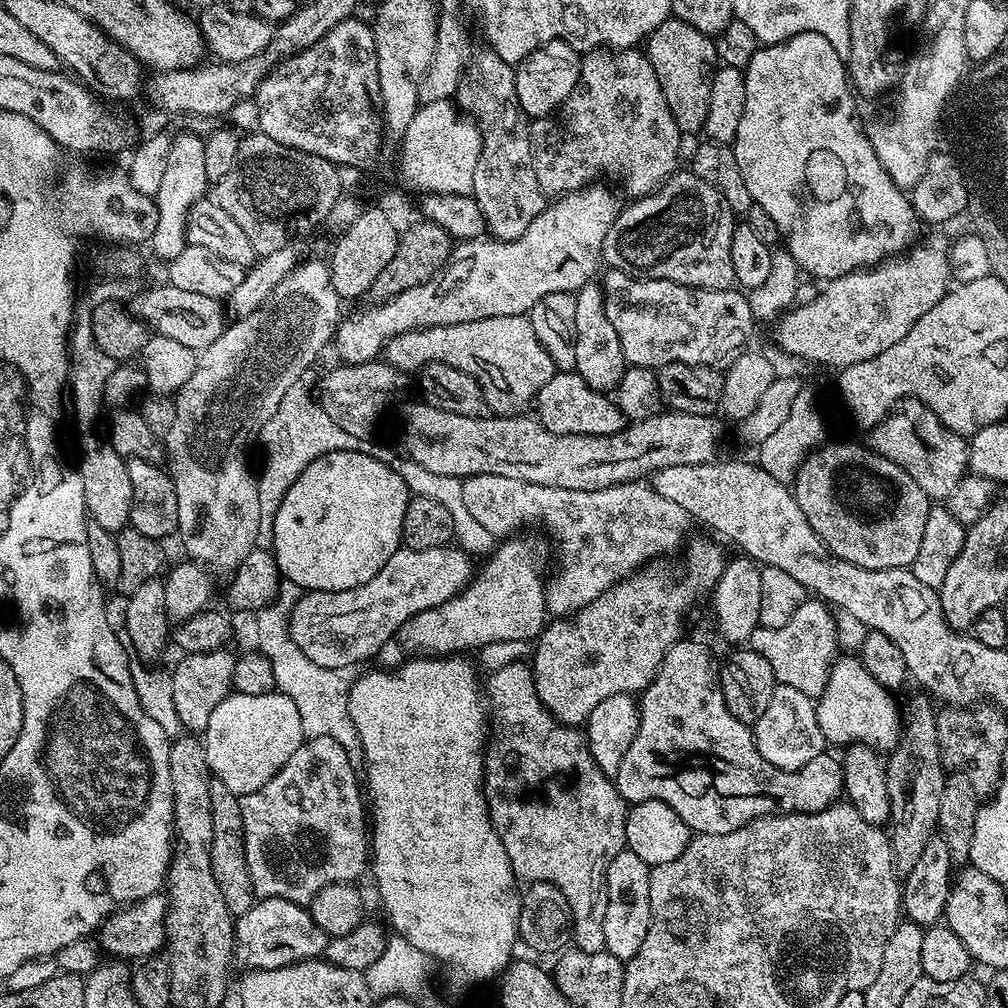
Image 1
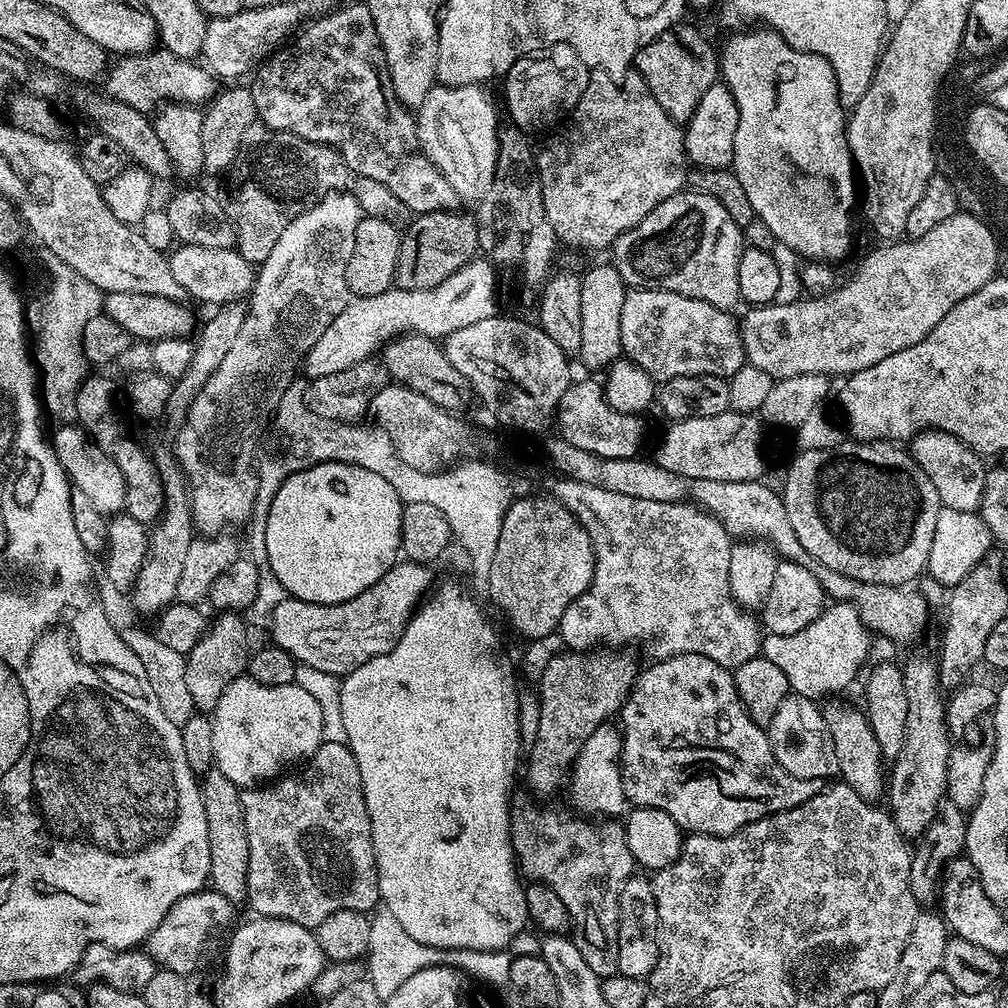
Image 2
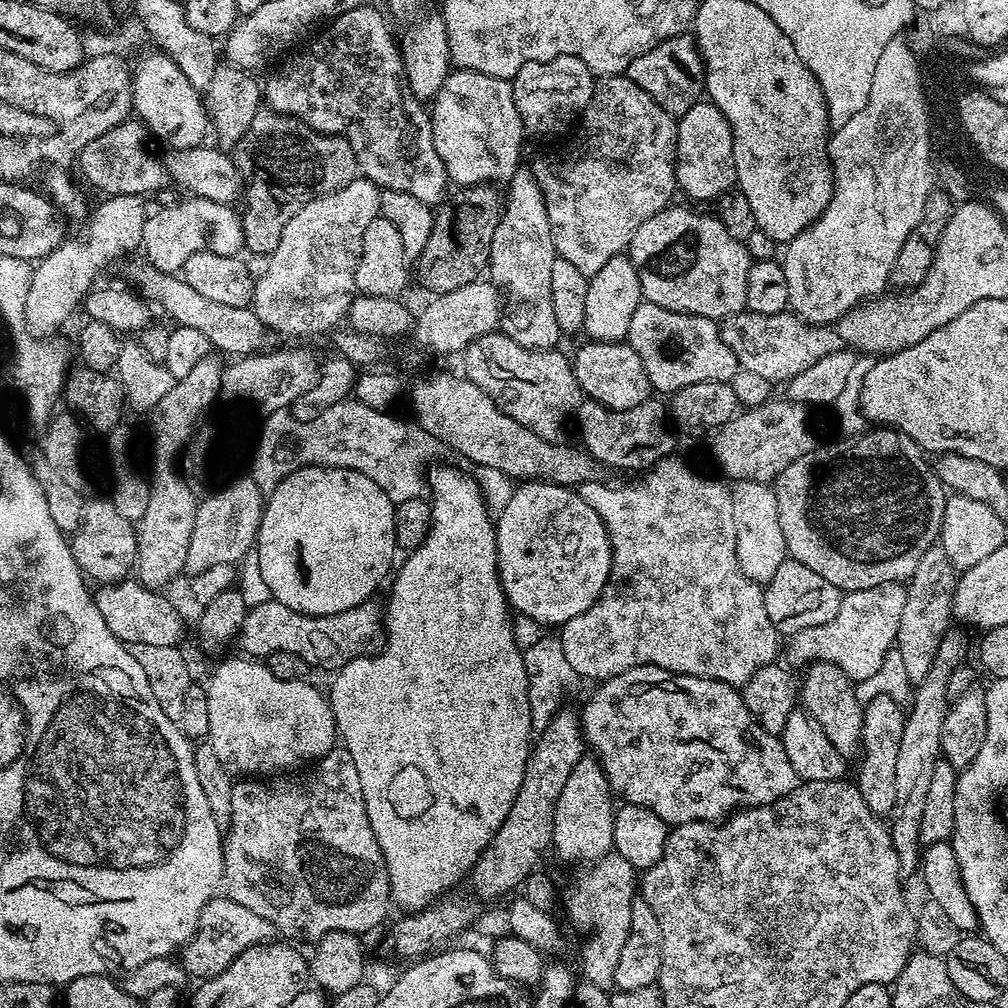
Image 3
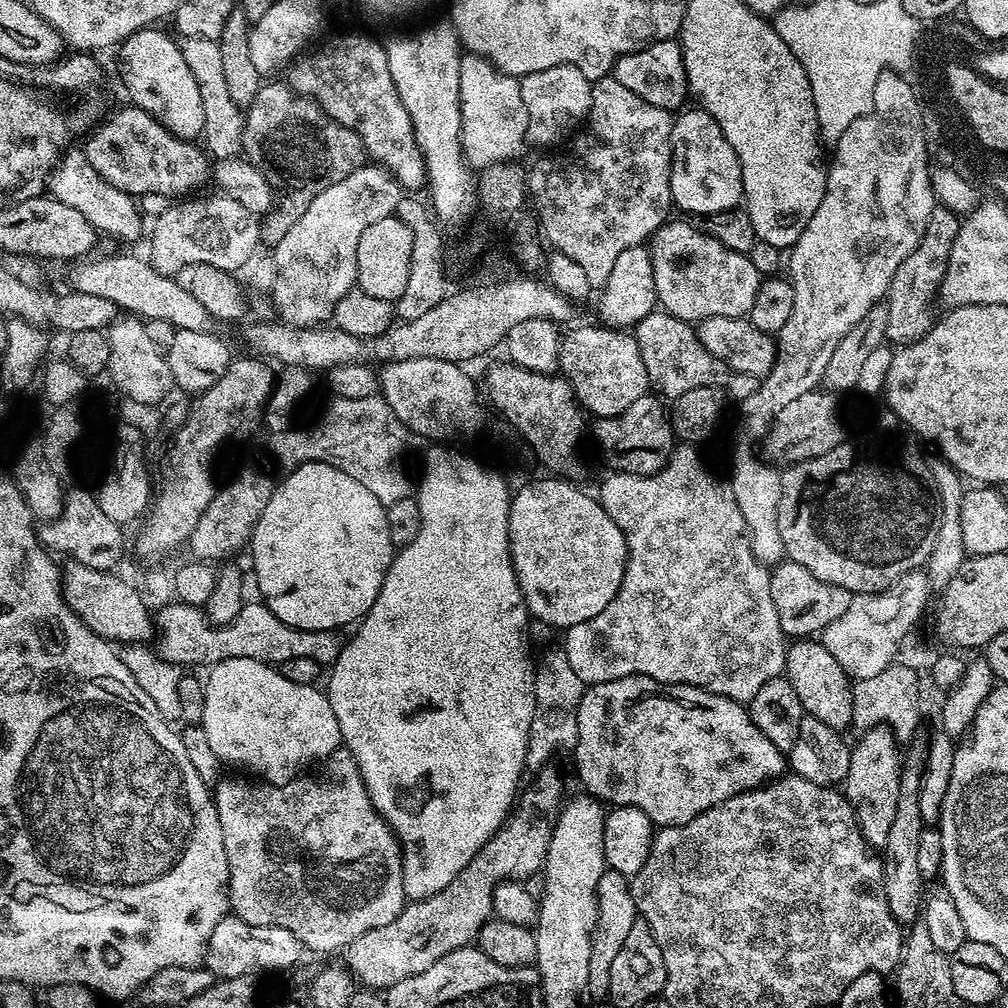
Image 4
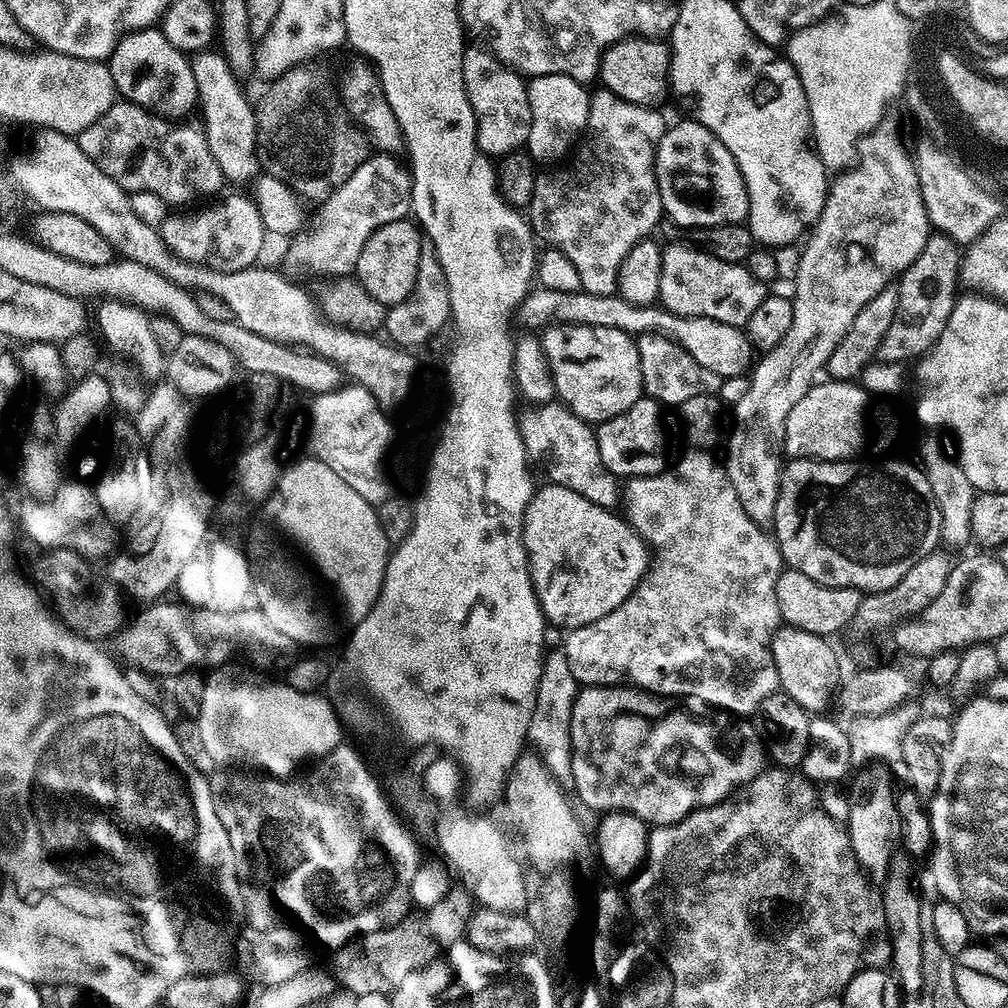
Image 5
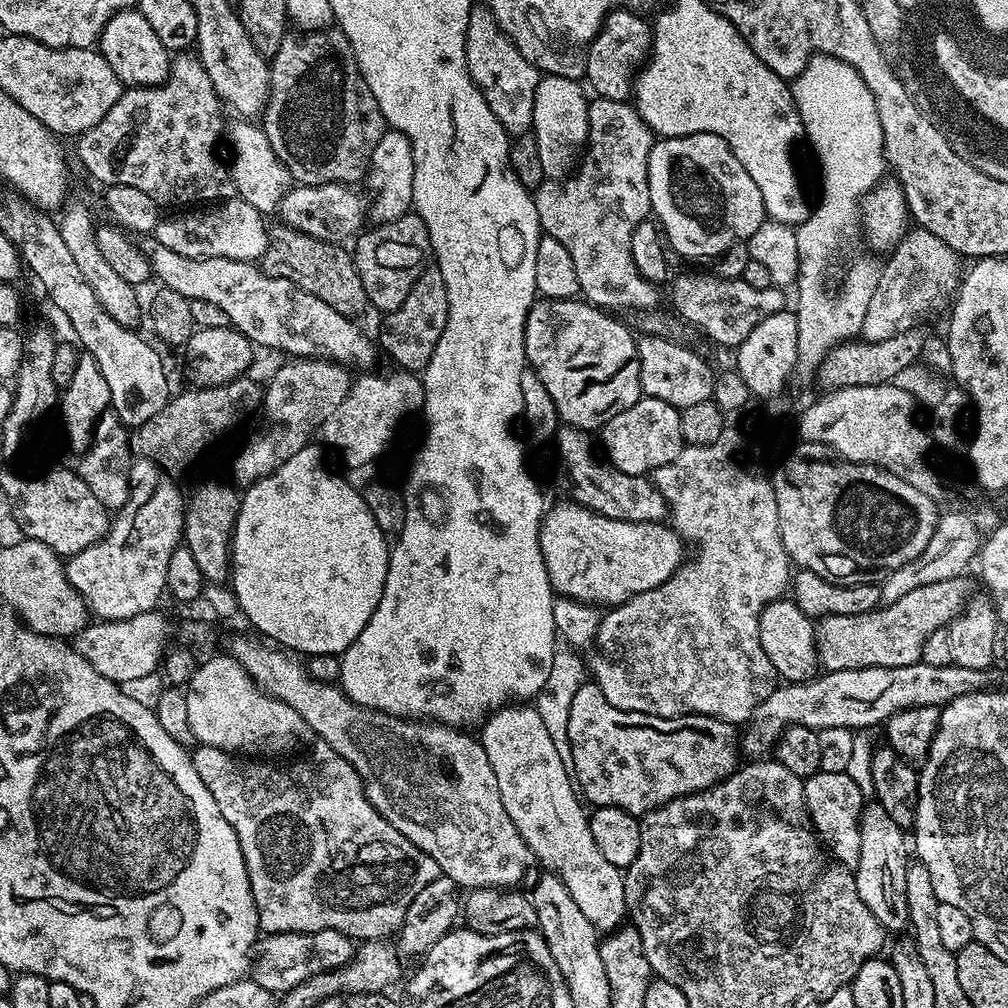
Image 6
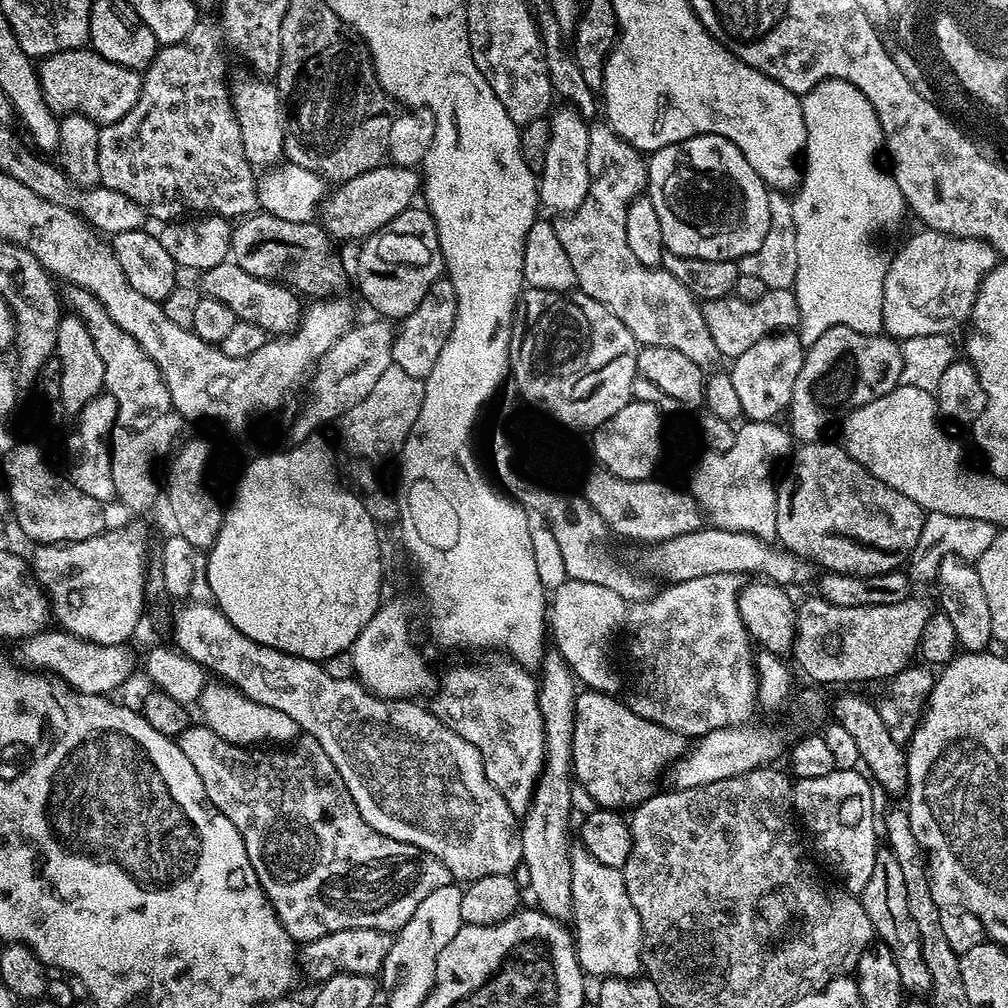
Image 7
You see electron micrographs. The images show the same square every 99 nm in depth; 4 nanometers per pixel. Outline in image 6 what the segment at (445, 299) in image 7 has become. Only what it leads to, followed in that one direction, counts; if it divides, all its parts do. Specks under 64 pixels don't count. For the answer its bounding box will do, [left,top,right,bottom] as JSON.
[378,266,450,373]

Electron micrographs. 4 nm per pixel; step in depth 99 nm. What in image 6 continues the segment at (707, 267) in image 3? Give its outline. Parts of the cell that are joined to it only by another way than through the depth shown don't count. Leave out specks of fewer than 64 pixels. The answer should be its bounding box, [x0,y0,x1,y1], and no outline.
[672,272,785,350]

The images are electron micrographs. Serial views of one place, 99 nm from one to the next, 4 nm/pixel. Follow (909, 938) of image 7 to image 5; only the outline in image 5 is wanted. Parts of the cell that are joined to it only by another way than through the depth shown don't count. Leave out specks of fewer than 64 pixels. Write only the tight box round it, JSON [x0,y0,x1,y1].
[846,770,901,882]

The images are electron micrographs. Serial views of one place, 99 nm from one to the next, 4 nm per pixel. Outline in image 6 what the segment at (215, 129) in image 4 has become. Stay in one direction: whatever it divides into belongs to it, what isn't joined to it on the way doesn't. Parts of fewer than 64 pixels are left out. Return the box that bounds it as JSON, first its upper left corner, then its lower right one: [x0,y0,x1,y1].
[226,118,293,214]

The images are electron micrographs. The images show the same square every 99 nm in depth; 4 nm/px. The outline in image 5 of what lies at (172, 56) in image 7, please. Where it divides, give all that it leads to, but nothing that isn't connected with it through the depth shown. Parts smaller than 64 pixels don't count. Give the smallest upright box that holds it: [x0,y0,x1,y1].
[78,102,226,206]

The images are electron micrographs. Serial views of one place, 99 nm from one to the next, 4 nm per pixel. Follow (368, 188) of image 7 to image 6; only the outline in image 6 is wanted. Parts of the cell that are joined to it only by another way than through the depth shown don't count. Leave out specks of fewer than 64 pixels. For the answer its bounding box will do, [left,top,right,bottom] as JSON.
[279,184,368,244]

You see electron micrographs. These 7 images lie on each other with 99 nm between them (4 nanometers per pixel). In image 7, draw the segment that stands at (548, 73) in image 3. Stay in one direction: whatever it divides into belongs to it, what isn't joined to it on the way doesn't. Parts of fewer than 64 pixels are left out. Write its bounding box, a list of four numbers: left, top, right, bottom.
[538,107,590,214]

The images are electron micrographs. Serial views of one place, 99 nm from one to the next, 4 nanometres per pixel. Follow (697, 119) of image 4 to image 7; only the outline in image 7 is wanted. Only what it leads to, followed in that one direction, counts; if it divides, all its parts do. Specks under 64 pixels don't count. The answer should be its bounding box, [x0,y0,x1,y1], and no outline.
[646,134,770,261]

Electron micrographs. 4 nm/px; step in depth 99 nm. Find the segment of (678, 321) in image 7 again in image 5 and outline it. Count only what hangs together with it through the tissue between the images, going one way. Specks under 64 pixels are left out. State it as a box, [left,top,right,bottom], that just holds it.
[526,86,666,296]

